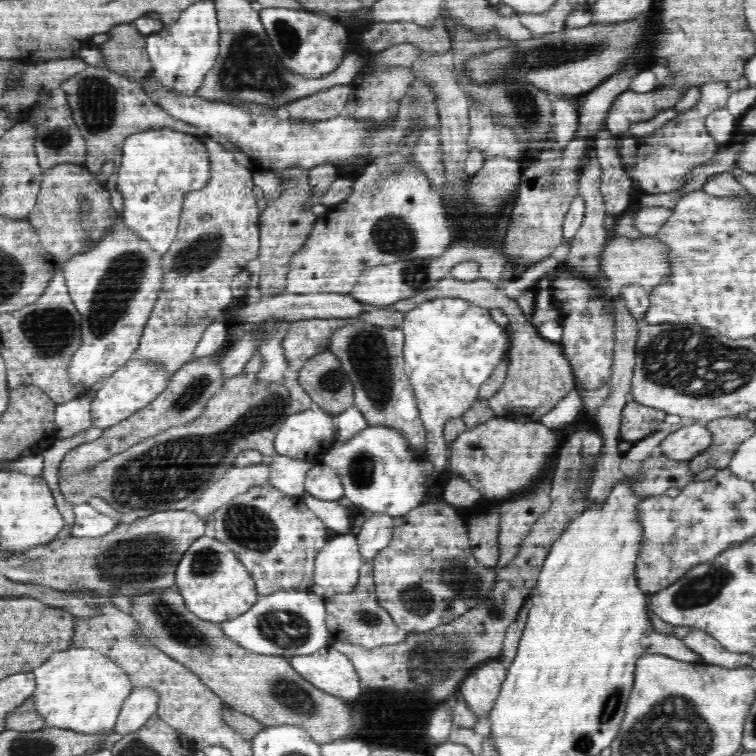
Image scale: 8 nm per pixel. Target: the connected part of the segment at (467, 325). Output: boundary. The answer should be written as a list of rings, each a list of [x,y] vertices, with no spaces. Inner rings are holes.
[[[435,298],[430,302],[424,302],[417,308],[406,313],[406,322],[401,325],[404,333],[404,366],[406,375],[413,387],[419,413],[426,429],[426,452],[424,458],[434,465],[434,476],[448,470],[449,457],[448,445],[444,439],[445,422],[454,417],[462,417],[473,405],[479,396],[482,384],[489,380],[498,363],[506,356],[509,350],[509,330],[502,329],[492,320],[490,312],[486,308],[476,306],[463,298]]]

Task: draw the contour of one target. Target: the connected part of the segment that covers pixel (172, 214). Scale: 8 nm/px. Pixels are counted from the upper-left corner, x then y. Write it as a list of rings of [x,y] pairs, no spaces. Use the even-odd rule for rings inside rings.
[[[144,129],[127,136],[121,149],[117,190],[123,198],[124,224],[146,240],[154,253],[167,254],[177,237],[186,193],[200,190],[210,180],[207,148],[197,136],[172,129]]]

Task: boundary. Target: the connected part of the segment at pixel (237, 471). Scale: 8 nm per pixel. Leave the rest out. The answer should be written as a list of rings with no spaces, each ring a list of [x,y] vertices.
[[[268,460],[250,466],[239,467],[234,464],[220,477],[210,483],[208,488],[185,510],[199,518],[207,519],[210,514],[224,506],[238,494],[244,494],[252,486],[269,485],[270,467]]]

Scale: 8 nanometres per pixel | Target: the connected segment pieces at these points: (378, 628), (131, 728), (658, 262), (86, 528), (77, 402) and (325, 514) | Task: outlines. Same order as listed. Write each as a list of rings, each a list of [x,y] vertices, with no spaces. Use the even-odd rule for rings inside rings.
[[[373,559],[364,560],[358,584],[347,593],[331,596],[325,601],[325,623],[333,641],[344,641],[366,650],[382,645],[391,645],[406,640],[409,632],[402,630],[386,609],[380,606],[375,593]]]
[[[133,687],[128,698],[124,701],[116,725],[113,728],[114,733],[127,737],[143,728],[152,714],[157,714],[158,692],[152,687]]]
[[[644,236],[640,239],[612,237],[602,251],[602,268],[615,291],[630,284],[638,284],[652,294],[654,288],[658,288],[658,284],[666,282],[672,274],[670,249],[663,242],[656,240],[654,236]]]
[[[89,503],[74,506],[74,526],[71,527],[72,537],[100,538],[112,533],[118,526],[126,524],[124,518],[114,519],[110,515],[102,514]]]
[[[84,395],[55,406],[54,422],[58,428],[57,439],[66,440],[72,438],[74,434],[92,428],[91,402],[92,399]]]
[[[305,492],[302,497],[306,506],[320,518],[327,529],[334,530],[338,534],[351,531],[353,521],[350,514],[356,505],[345,496],[335,501],[329,501],[316,498]]]

